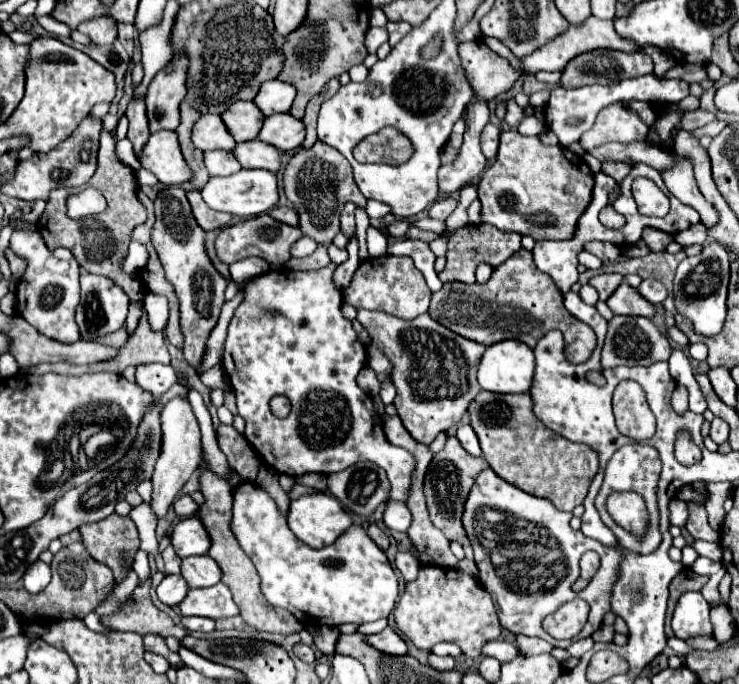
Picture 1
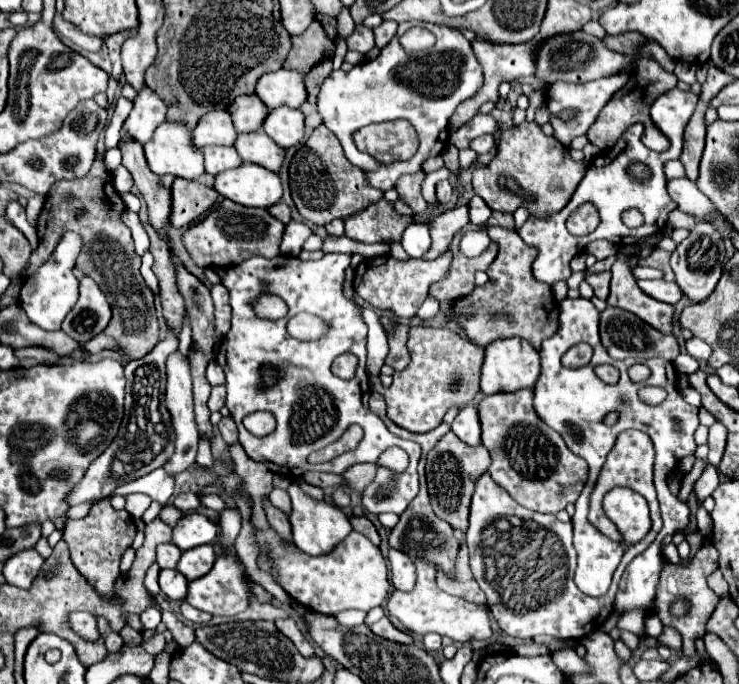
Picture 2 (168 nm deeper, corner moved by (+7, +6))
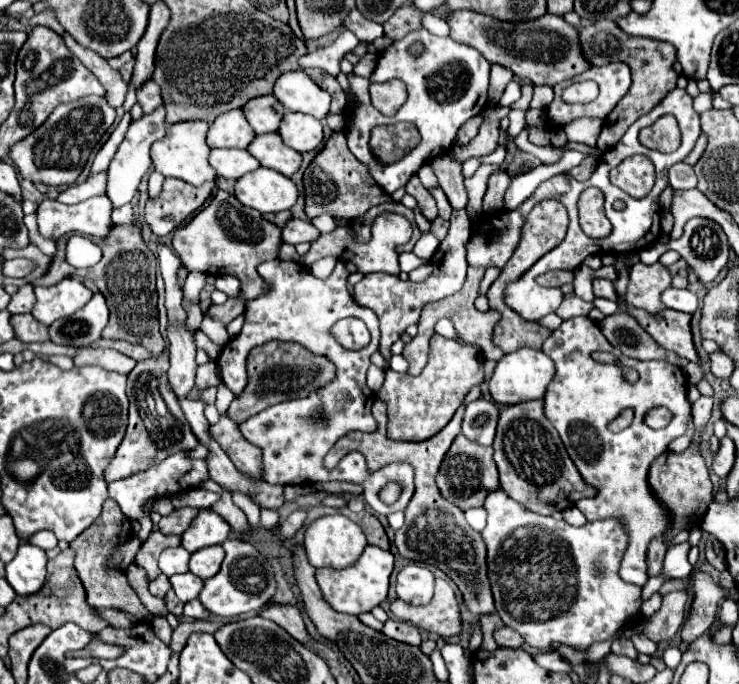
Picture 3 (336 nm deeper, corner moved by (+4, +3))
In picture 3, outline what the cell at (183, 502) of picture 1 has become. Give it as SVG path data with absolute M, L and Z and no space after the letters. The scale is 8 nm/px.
M190 489L188 493L178 493L176 497L172 497L172 505L174 509L182 509L182 507L204 509L204 507L212 507L218 499L220 499L218 493L210 493L204 489Z

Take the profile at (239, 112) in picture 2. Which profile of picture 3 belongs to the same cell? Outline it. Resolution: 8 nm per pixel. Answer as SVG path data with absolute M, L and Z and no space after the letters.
M274 95L254 97L252 101L248 101L248 105L242 107L242 111L244 111L244 117L256 135L276 131L284 113L286 113Z

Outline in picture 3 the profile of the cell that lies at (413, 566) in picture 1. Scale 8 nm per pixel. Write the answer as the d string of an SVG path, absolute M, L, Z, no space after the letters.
M409 562L400 573L396 593L410 605L428 605L434 591L434 575L424 563Z

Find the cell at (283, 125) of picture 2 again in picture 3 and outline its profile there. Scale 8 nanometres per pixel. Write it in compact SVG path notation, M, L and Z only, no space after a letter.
M286 113L280 123L278 135L288 147L296 149L298 153L320 149L324 143L320 121L306 113Z

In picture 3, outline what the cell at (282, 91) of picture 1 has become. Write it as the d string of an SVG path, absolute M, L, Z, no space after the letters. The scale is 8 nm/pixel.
M304 71L282 73L274 83L272 95L278 97L286 111L308 113L316 119L326 117L330 107L330 95L312 83Z

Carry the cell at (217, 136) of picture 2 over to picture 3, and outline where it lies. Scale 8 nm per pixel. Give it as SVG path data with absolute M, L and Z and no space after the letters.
M240 109L216 117L216 121L210 125L206 133L206 141L212 149L214 147L246 149L252 139L254 139L254 131Z

